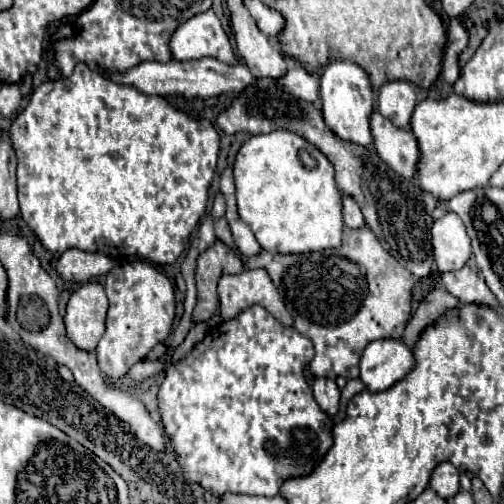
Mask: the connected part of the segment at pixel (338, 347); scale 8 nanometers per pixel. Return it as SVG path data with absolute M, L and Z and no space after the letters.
M367 225L361 227L359 231L355 231L355 229L351 229L351 227L345 227L345 231L343 231L343 245L341 245L339 249L325 249L325 251L317 251L317 253L299 253L299 255L283 255L283 253L261 251L259 255L253 255L251 259L247 259L247 257L235 247L235 255L239 255L239 259L243 261L243 265L245 265L247 269L251 269L251 267L263 267L263 269L271 275L271 279L273 279L279 295L283 297L283 301L285 301L285 305L287 305L287 311L289 311L291 317L295 319L295 325L293 325L293 327L295 327L301 335L309 337L309 339L313 341L313 345L315 345L315 357L313 357L313 361L309 363L309 371L311 371L315 377L327 377L327 379L337 379L337 377L355 379L355 377L359 377L359 359L361 359L361 353L363 353L365 345L371 343L371 341L375 341L375 339L399 339L399 337L403 335L403 329L405 329L409 317L411 317L413 275L411 275L405 267L401 267L401 265L381 247L379 239L375 237L375 233L373 233Z

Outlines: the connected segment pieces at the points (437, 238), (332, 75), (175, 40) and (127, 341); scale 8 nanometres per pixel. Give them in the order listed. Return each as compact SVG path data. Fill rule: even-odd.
M451 211L433 223L431 245L439 271L457 271L471 257L471 241L463 221Z
M333 61L331 65L327 65L321 73L319 97L321 97L321 105L323 105L321 107L323 119L325 119L327 127L331 127L331 131L335 131L335 135L339 135L339 139L359 143L361 147L367 147L373 141L371 131L369 131L369 115L375 109L373 107L373 89L371 89L371 83L369 83L365 71L357 63Z
M213 9L185 21L171 37L171 51L177 61L213 57L227 65L235 63L229 37Z
M133 261L113 267L105 275L105 291L109 297L107 331L101 337L95 353L99 369L109 377L123 377L137 361L171 333L175 319L175 291L167 275L147 261Z

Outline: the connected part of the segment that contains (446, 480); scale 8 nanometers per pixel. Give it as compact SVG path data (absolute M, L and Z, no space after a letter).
M447 461L437 465L437 469L431 475L429 487L443 499L455 497L455 493L459 491L459 473L457 473L457 469Z

